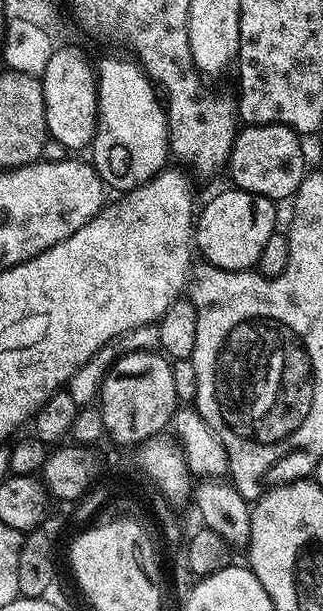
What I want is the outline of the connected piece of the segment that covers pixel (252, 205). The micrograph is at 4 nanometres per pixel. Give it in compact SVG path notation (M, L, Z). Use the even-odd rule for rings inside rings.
M238 189L223 191L215 195L203 207L203 212L198 212L193 223L193 243L206 262L214 267L220 267L226 271L249 271L258 264L261 257L261 249L265 249L265 241L269 241L271 235L276 234L275 207L276 204L270 199L261 197L257 193L249 193Z

